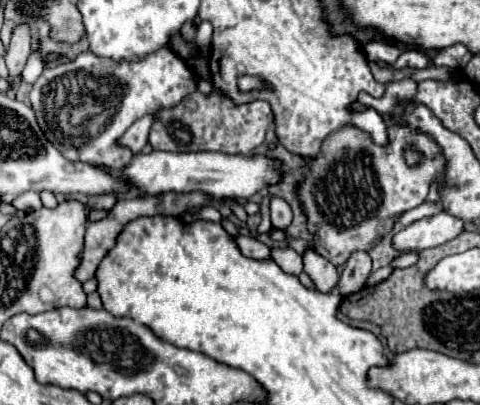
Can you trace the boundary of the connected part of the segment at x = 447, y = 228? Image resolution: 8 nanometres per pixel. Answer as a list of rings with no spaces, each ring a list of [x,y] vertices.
[[[447,211],[433,217],[423,217],[407,227],[399,227],[393,235],[393,249],[397,251],[423,251],[455,239],[463,231],[463,221]]]

